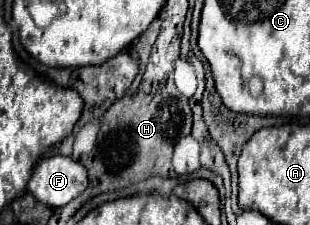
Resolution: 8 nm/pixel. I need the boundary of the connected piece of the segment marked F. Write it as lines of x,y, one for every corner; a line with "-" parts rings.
65,155
45,157
33,169
29,179
29,191
39,203
49,207
63,207
79,197
89,185
85,167

